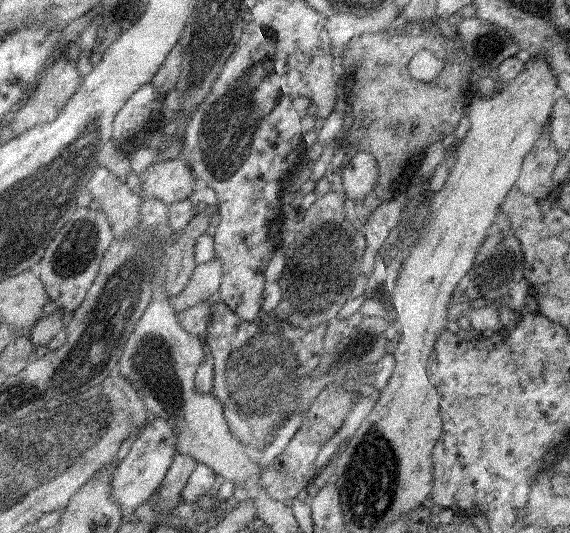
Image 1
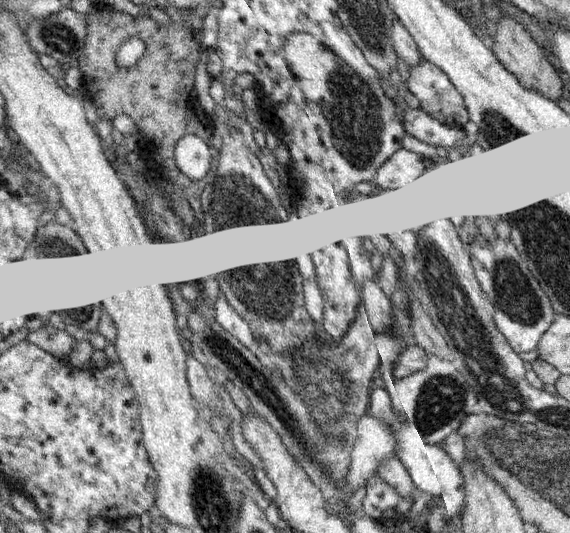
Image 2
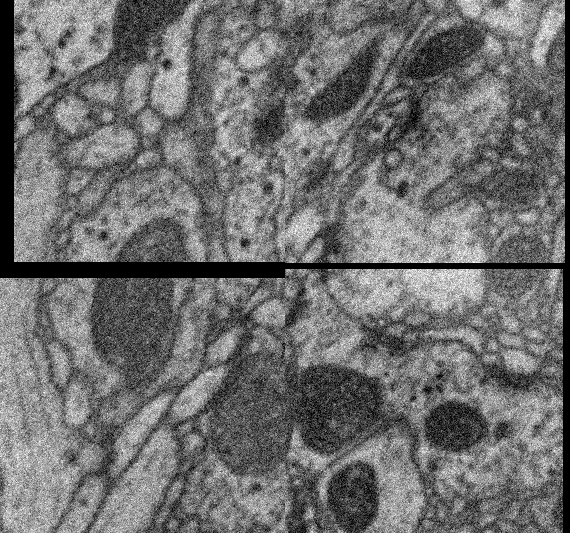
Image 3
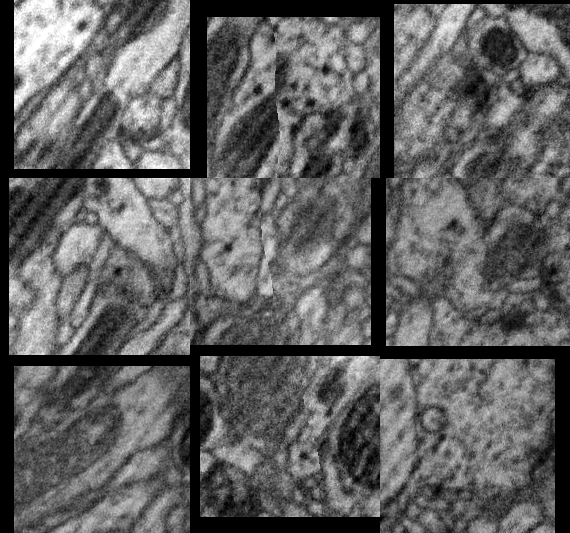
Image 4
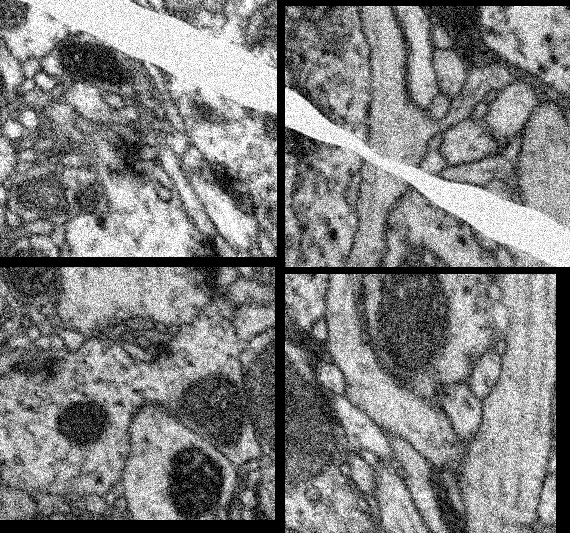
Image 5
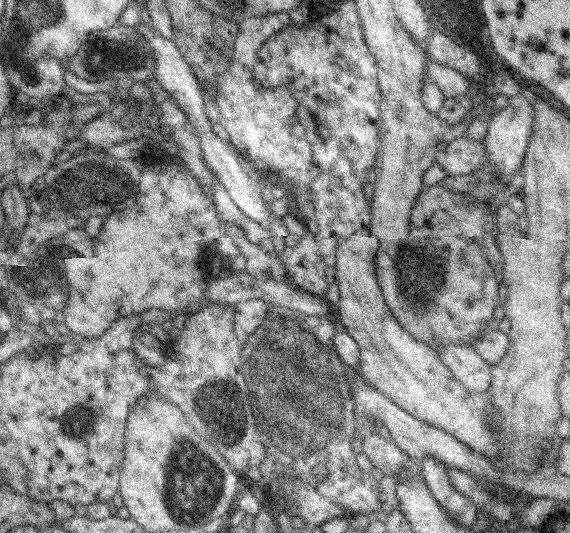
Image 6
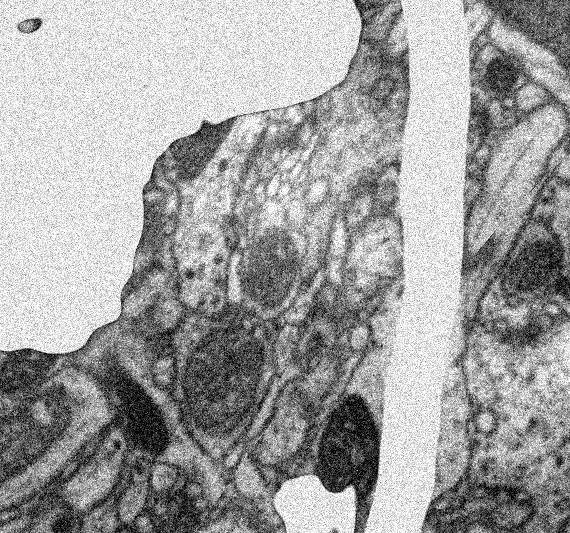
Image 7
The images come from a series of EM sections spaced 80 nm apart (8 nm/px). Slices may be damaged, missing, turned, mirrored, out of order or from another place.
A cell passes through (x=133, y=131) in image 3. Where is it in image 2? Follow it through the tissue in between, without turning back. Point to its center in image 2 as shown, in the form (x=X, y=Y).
(x=402, y=171)

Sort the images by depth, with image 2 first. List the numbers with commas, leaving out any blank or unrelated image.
2, 1, 7, 4, 6, 5, 3

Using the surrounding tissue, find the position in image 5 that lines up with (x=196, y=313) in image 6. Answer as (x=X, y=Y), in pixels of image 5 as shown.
(x=191, y=321)

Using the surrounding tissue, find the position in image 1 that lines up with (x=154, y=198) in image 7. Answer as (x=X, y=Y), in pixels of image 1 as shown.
(x=192, y=198)

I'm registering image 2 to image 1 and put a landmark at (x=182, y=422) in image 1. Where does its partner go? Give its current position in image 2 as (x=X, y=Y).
(x=397, y=435)

